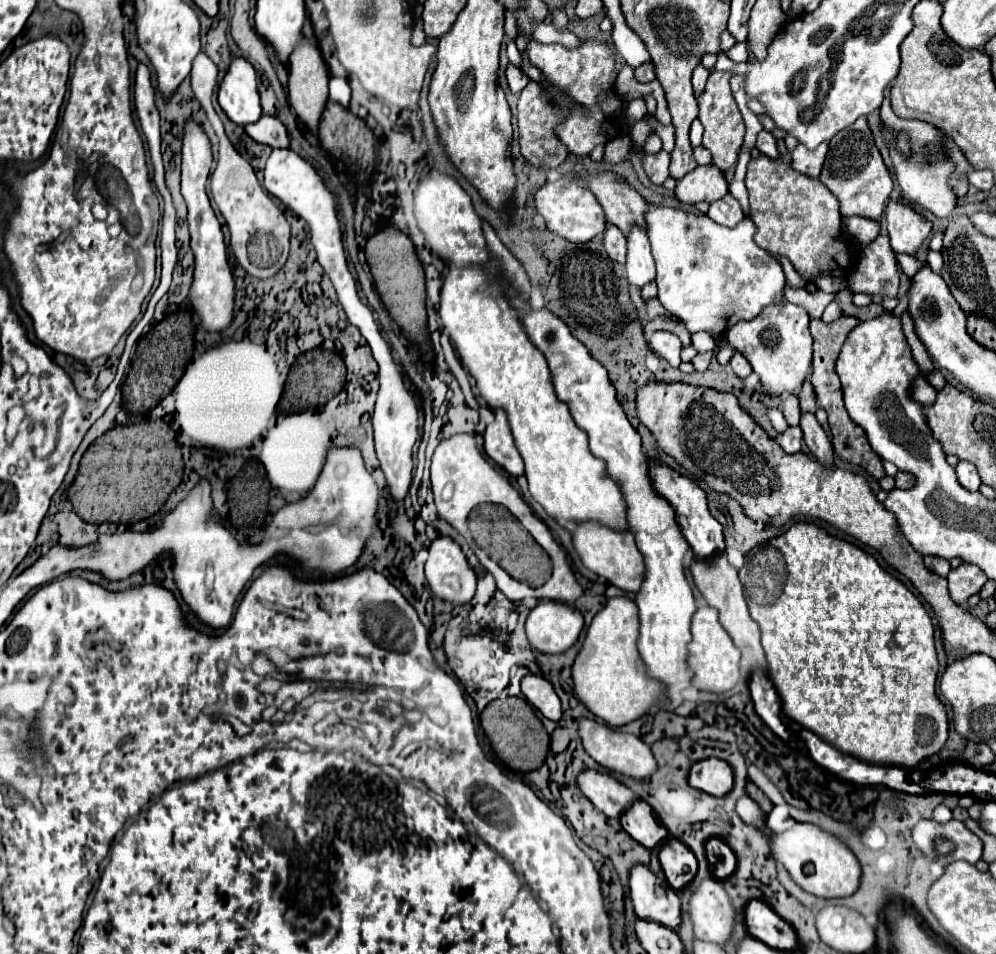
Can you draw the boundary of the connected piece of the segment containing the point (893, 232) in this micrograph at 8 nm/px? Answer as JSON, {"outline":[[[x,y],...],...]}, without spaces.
{"outline":[[[890,202],[886,210],[888,236],[896,254],[914,256],[922,242],[932,236],[932,222],[914,212],[908,204]]]}

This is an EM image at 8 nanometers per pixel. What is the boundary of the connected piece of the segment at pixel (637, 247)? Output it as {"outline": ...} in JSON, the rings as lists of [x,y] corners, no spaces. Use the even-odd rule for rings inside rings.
{"outline":[[[630,226],[630,232],[626,234],[626,242],[628,242],[628,258],[626,258],[628,282],[642,288],[656,276],[646,230],[642,226]]]}

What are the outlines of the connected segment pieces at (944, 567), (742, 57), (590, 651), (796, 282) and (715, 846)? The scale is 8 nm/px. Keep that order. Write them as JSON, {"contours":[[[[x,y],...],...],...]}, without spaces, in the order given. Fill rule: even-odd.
{"contours":[[[[924,556],[924,564],[926,564],[926,568],[928,570],[932,570],[932,572],[936,572],[936,574],[940,574],[940,576],[948,576],[948,572],[950,572],[950,562],[948,560],[944,560],[944,558],[934,558],[934,556]]],[[[736,44],[726,52],[728,58],[732,58],[734,62],[746,62],[748,60],[748,44]]],[[[616,596],[606,602],[606,606],[594,616],[586,640],[582,644],[582,650],[578,652],[574,666],[572,666],[572,680],[574,680],[574,694],[576,698],[598,718],[608,722],[610,726],[624,726],[628,722],[634,722],[648,714],[656,704],[666,700],[666,686],[662,686],[658,680],[650,678],[646,674],[646,668],[642,666],[642,658],[638,658],[638,606],[634,600],[626,596]]],[[[776,256],[780,262],[782,262],[782,268],[784,268],[784,272],[786,272],[786,280],[788,280],[788,286],[796,286],[796,288],[806,288],[806,282],[800,278],[800,274],[794,270],[794,266],[786,260],[786,258],[782,258],[782,256]]],[[[710,838],[706,844],[706,856],[710,862],[710,870],[716,878],[728,878],[736,868],[736,856],[730,846],[720,838]]]]}

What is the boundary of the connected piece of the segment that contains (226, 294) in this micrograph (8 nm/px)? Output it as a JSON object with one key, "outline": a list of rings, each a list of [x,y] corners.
{"outline":[[[194,122],[186,124],[184,142],[182,142],[182,196],[188,206],[188,228],[190,228],[190,248],[196,258],[194,266],[194,282],[190,286],[190,308],[198,316],[200,326],[206,332],[222,332],[234,320],[234,276],[228,266],[224,236],[220,230],[220,222],[210,206],[206,194],[206,180],[212,166],[212,150],[210,140]]]}

